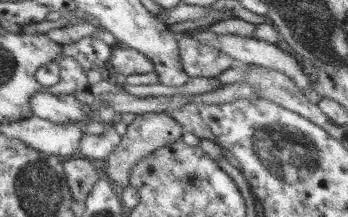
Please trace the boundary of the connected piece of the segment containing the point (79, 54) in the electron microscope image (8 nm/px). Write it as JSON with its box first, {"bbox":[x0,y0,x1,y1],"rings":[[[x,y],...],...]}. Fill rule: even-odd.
{"bbox":[62,35,113,73],"rings":[[[84,35],[79,41],[62,42],[63,54],[79,62],[81,68],[87,73],[97,66],[104,70],[105,62],[112,55],[113,46],[97,39],[94,35]]]}

